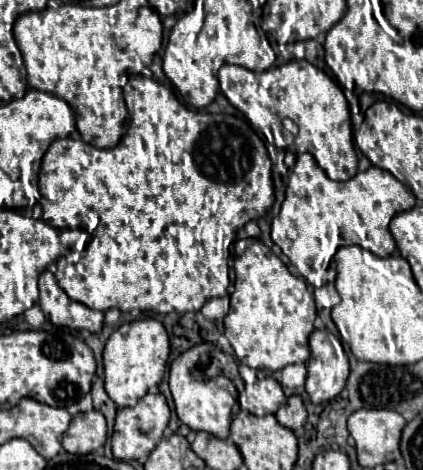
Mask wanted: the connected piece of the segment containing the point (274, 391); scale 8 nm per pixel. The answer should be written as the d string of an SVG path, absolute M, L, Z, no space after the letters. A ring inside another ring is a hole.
M273 377L259 379L253 387L247 389L247 397L249 397L249 411L253 415L275 413L285 401L283 389Z

